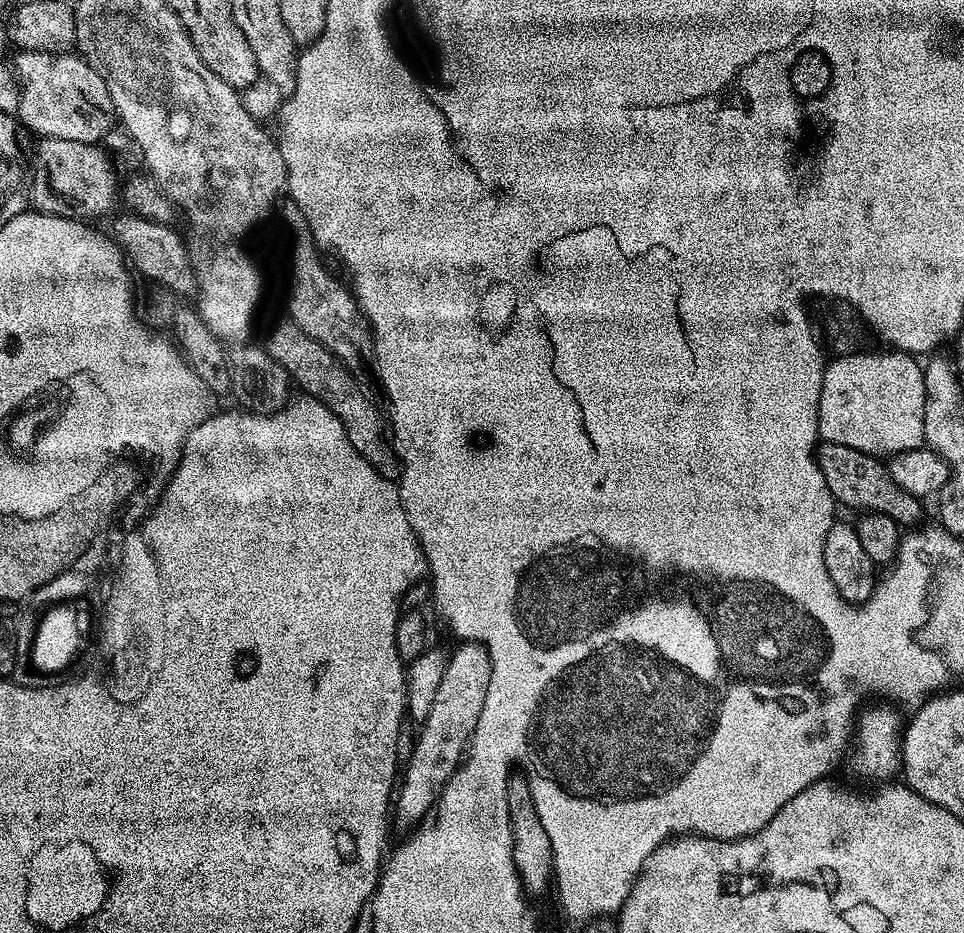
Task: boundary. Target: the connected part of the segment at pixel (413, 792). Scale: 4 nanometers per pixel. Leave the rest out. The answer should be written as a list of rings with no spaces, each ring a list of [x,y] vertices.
[[[461,643],[454,654],[449,655],[444,677],[434,697],[429,714],[423,717],[423,726],[402,770],[400,783],[394,798],[394,814],[407,826],[423,821],[435,807],[446,782],[456,772],[463,759],[468,742],[477,728],[478,717],[486,700],[492,667],[488,652],[479,644]]]

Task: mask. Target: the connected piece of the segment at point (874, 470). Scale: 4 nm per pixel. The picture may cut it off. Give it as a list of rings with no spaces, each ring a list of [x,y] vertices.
[[[827,443],[819,445],[818,459],[826,478],[826,486],[830,486],[830,494],[836,499],[837,505],[857,508],[860,514],[888,516],[901,526],[912,524],[919,518],[921,501],[894,482],[889,465],[883,459],[848,446]]]

